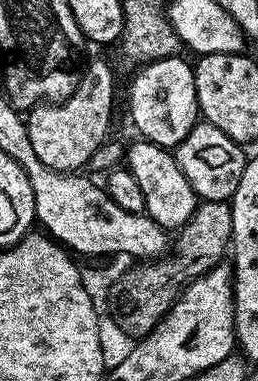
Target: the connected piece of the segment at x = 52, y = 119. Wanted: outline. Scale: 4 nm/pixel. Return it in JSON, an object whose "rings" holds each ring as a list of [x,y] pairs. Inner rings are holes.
{"rings":[[[94,62],[85,67],[82,81],[72,96],[57,104],[34,107],[25,115],[28,140],[40,164],[52,170],[78,172],[90,166],[90,158],[102,149],[114,114],[114,70],[106,62]]]}

